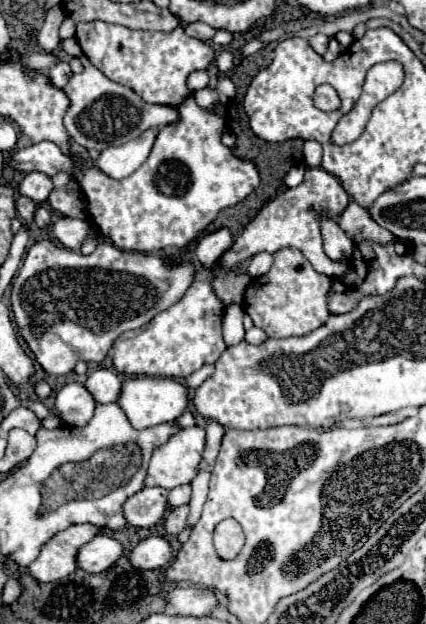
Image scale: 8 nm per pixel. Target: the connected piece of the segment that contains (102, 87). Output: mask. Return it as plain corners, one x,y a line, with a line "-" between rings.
81,57
81,61
85,63
85,71
79,73
79,75
73,75
71,81
63,87
63,91
67,93
71,105
69,105
69,111
65,115
65,127
71,135
71,139
75,143
79,143
81,147
85,147
89,153
99,153
111,145
123,145
135,137
139,137
143,131
147,129
159,129
159,127
165,127
167,123
173,123
179,115
175,109
167,107
167,105
149,105
145,103
135,91
131,91
129,87
125,85
119,85
111,79
107,79
97,67
93,67
85,57

